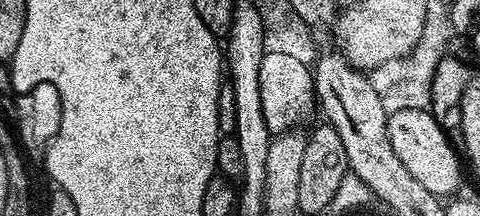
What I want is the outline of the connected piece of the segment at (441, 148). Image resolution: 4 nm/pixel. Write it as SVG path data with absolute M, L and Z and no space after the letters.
M402 108L402 112L389 114L388 131L390 145L394 147L398 160L402 160L403 166L410 171L410 176L414 176L414 180L418 180L422 188L437 196L456 194L454 192L460 186L461 155L457 147L453 146L444 135L444 130L434 120L431 110Z

